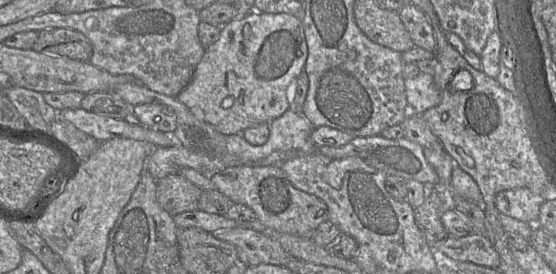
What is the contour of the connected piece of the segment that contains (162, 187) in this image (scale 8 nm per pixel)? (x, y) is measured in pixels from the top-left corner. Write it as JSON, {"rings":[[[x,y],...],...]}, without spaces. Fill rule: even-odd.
{"rings":[[[169,174],[156,181],[156,199],[168,214],[194,211],[202,190],[180,174]]]}

